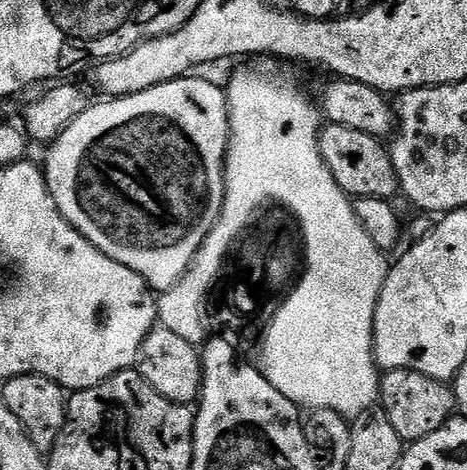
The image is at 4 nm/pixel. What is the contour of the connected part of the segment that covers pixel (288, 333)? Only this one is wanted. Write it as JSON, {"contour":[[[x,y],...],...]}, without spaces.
{"contour":[[[276,62],[262,63],[265,63],[262,67],[253,67],[250,71],[235,72],[233,80],[227,86],[229,147],[225,150],[226,199],[221,206],[219,219],[215,221],[211,233],[207,233],[185,276],[157,299],[157,317],[160,326],[171,329],[171,333],[183,337],[183,341],[201,345],[195,305],[201,291],[207,290],[211,285],[211,273],[216,268],[222,268],[221,259],[225,255],[225,247],[229,247],[235,234],[233,227],[225,227],[225,223],[234,222],[233,199],[245,197],[242,208],[251,215],[258,215],[258,212],[278,200],[289,203],[289,207],[301,215],[305,222],[305,235],[309,235],[309,275],[305,275],[301,291],[289,299],[285,311],[277,315],[273,331],[269,331],[269,337],[263,340],[265,352],[261,355],[259,370],[298,409],[331,409],[346,417],[356,417],[368,407],[374,406],[379,399],[379,368],[373,361],[373,318],[377,298],[385,284],[386,256],[375,245],[375,241],[367,237],[359,217],[353,212],[350,196],[339,189],[335,177],[331,177],[325,167],[317,144],[317,136],[321,134],[323,126],[318,104],[314,100],[312,103],[291,80],[281,76],[277,72]]]}

